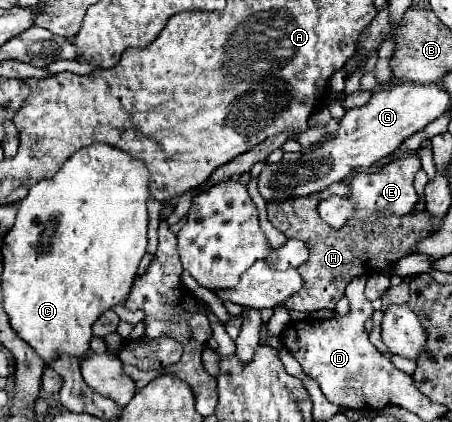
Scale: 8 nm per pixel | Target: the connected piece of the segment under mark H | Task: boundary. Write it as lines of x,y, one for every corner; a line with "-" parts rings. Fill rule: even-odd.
332,183
326,191
300,197
300,199
290,199
282,203
270,203
268,207
268,219
270,223
282,231
286,237
300,239
308,245
310,249
310,259
298,267
300,277
304,279
302,289
294,293
292,297
286,299
286,307
294,311
320,311
320,309
330,309
334,311
336,303
344,297
346,285
358,277
370,277
376,273
384,273
396,265
398,259
416,253
416,243
426,239
434,231
434,219
430,217
428,211
412,211
406,217
382,217
382,221
356,221
352,223
352,229
332,229
328,223
324,223
316,211
318,203
330,195
342,195
350,193
348,183

